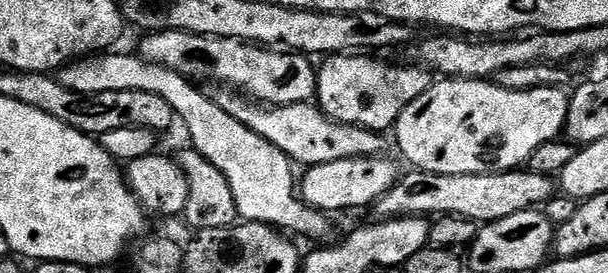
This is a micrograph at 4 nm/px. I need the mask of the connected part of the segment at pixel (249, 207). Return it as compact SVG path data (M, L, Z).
M96 53L85 55L82 59L74 59L65 67L60 67L57 78L65 89L73 89L73 93L121 93L122 91L144 91L145 93L157 93L171 108L174 109L176 116L187 126L187 135L191 138L190 146L205 161L217 165L221 173L225 173L225 181L229 181L229 189L233 189L233 201L237 201L239 219L249 223L268 223L269 226L276 228L292 236L304 235L307 239L316 239L316 244L323 245L328 242L331 235L331 223L326 214L318 211L315 207L310 207L304 203L297 194L297 183L285 176L293 170L293 164L277 145L269 145L265 137L257 137L253 129L241 125L237 117L229 117L221 105L217 105L214 98L203 91L198 91L196 84L188 79L186 75L177 73L168 67L162 67L156 63L148 63L146 59L138 54L132 55L111 55L115 53Z

